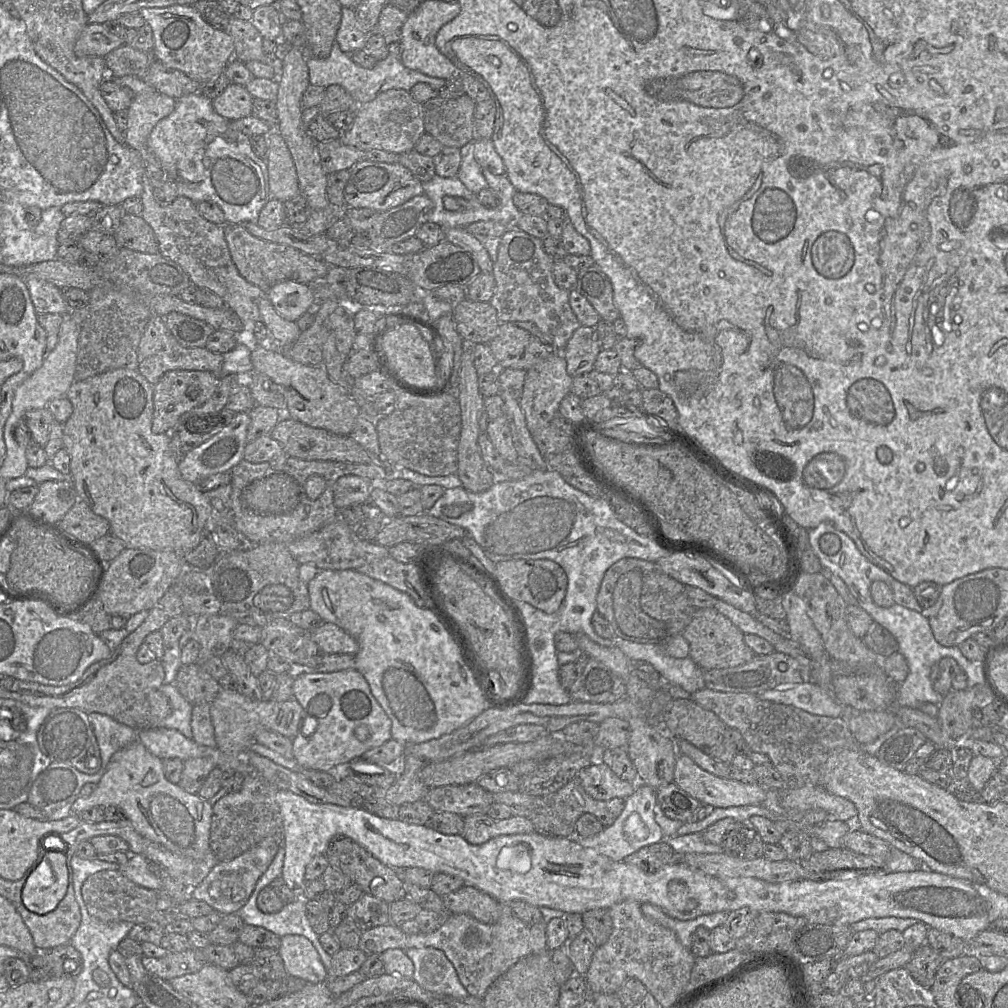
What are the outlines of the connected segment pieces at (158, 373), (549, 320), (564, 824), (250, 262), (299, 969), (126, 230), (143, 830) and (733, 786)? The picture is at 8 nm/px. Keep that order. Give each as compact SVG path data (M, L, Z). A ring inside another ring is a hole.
M153 316L150 319L138 345L138 371L150 384L157 384L167 372L175 370L209 371L222 375L222 354L214 353L206 347L183 347L167 328L164 318Z
M518 228L508 229L501 237L497 260L493 264L496 288L490 304L496 309L500 323L530 322L556 351L563 351L581 324L570 306L570 291L559 288L555 283L554 261L545 252L540 238Z
M576 778L571 780L560 790L546 796L535 797L534 809L528 816L533 823L535 831L549 836L574 837L575 826L579 817L585 813L590 813L598 818L604 827L611 826L618 819L625 807L625 799L613 798L601 801L592 798L582 787Z
M225 224L224 235L231 257L239 273L251 284L267 292L276 283L295 281L308 284L325 277L330 266L320 257L314 257L292 247L272 243L250 234L242 225Z
M289 934L280 937L278 952L283 960L287 976L319 983L328 979L328 972L321 957L309 939Z
M123 214L114 237L120 248L145 254L159 253L155 234L141 216Z
M139 740L113 754L96 789L87 797L79 796L71 812L76 814L97 805L120 807L139 834L177 854L201 859L211 851L212 804L168 781L163 760L149 752Z
M682 754L678 755L676 761L673 782L692 797L699 800L702 805L711 805L715 808L762 805L767 798L768 791L760 784L748 784L716 776L702 769L691 758Z

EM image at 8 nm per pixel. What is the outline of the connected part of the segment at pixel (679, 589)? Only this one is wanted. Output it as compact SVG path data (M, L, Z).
M623 558L612 566L608 568L606 571L603 580L601 582L599 592L597 594L597 611L599 611L606 620L610 623L615 636L623 638L628 641L643 643L643 644L664 644L667 640L669 640L672 636L676 634L681 634L684 628L690 623L694 611L700 609L693 607L686 597L685 586L669 575L665 574L655 562L641 560L638 558Z

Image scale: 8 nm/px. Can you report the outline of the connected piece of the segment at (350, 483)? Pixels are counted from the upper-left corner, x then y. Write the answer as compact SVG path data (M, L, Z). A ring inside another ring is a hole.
M347 475L339 478L334 484L334 504L340 511L351 505L362 505L370 498L370 492L373 487L370 481L355 475Z

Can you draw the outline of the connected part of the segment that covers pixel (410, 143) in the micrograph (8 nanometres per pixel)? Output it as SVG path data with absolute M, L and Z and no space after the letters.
M390 89L370 102L358 104L352 126L339 139L343 144L362 151L376 149L402 154L413 150L424 133L421 104L413 99L409 91Z

